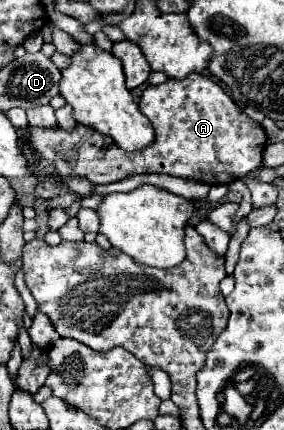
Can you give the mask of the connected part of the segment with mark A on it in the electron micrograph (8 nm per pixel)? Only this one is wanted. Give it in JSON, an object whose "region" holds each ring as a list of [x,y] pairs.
{"region":[[[188,74],[184,80],[148,86],[140,98],[140,110],[156,130],[156,140],[140,152],[124,152],[108,136],[82,124],[70,132],[30,128],[30,144],[42,156],[40,172],[46,178],[84,176],[92,184],[110,184],[132,174],[170,174],[206,184],[230,184],[262,166],[264,128],[250,120],[208,76]]]}

